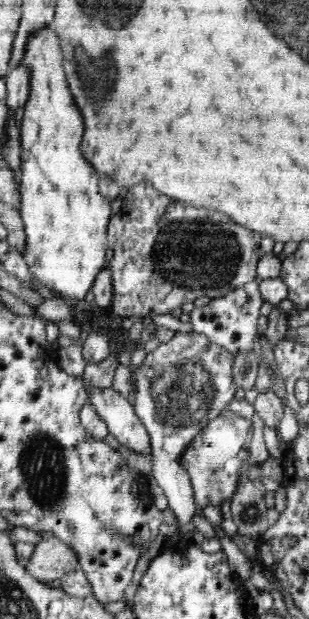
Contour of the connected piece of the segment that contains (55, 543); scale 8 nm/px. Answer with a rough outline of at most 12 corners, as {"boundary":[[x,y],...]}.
{"boundary":[[55,534],[36,544],[26,567],[47,583],[82,568]]}

